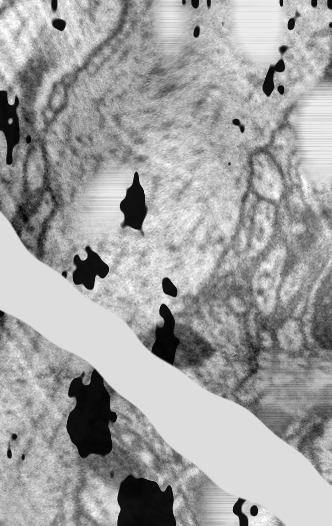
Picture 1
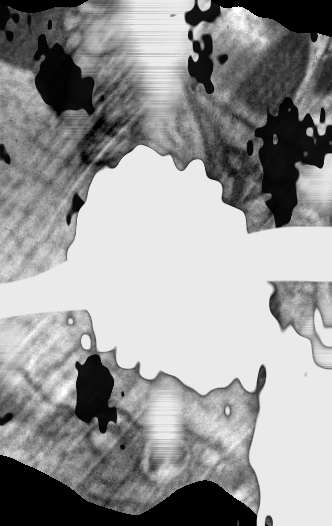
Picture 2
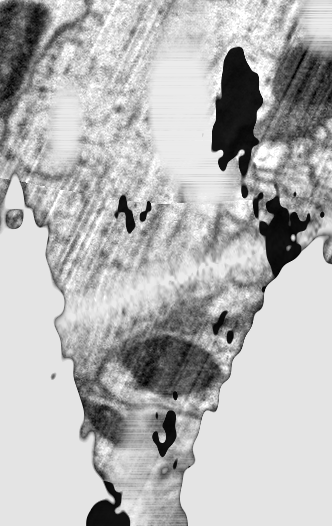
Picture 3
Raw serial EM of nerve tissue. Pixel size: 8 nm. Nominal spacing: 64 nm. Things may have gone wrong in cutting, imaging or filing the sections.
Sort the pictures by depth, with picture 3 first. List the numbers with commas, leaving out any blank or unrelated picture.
3, 2, 1

